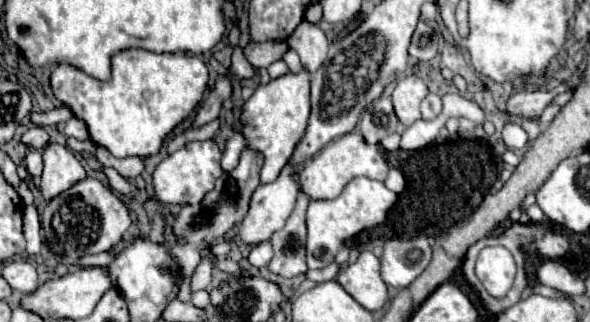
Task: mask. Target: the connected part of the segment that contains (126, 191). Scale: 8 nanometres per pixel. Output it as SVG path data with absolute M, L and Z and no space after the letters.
M104 169L104 175L108 177L108 181L110 181L110 187L116 191L116 193L120 193L120 195L124 195L124 197L134 197L136 195L136 189L130 185L130 181L128 179L124 179L118 171L114 171L114 169Z

